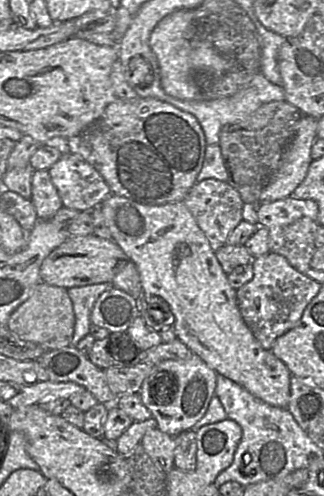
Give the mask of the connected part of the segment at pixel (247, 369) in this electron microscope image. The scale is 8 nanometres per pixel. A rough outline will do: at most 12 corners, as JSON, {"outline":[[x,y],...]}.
{"outline":[[110,194],[112,239],[208,367],[287,408],[286,365],[245,324],[184,202]]}

